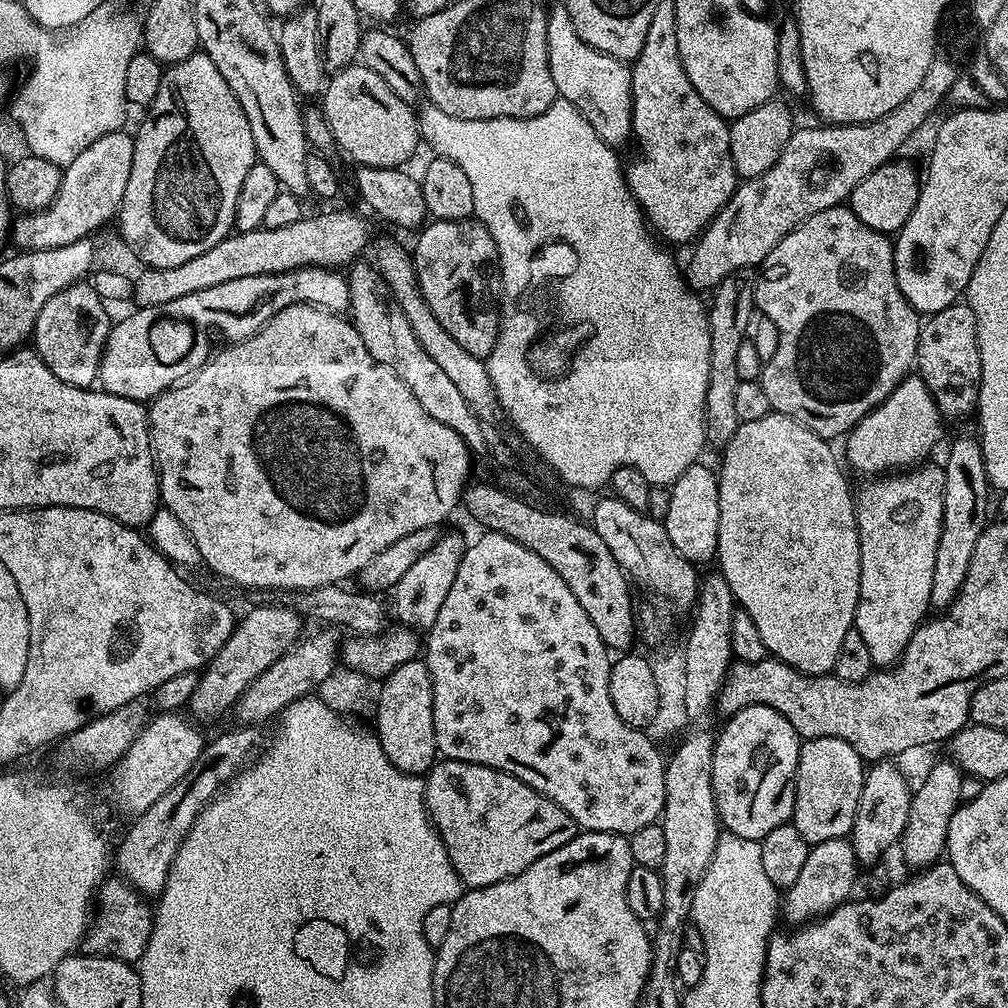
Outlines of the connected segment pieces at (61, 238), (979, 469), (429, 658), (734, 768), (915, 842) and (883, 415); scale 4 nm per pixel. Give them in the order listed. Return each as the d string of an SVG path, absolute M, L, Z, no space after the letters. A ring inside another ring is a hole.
M121 130L102 134L98 142L90 142L74 162L70 162L62 172L58 194L52 199L52 204L40 212L30 212L21 215L19 219L11 225L10 240L16 243L15 246L20 250L33 252L34 250L50 250L58 246L70 246L70 242L89 239L107 220L117 219L120 203L126 194L126 182L130 182L130 166L134 162L133 137L127 136L127 131Z
M975 435L954 437L952 445L948 448L948 457L942 461L942 467L944 469L942 526L940 527L938 550L936 551L936 561L934 562L934 574L932 575L932 589L930 590L930 605L936 610L948 608L955 602L956 596L962 590L962 582L966 582L966 570L970 566L970 558L974 554L974 546L990 520L990 517L988 517L990 485L979 439Z
M485 531L480 535L473 544L471 541L465 547L458 574L454 577L454 586L450 586L450 594L446 594L442 610L438 610L438 618L434 618L431 628L427 629L426 647L422 652L422 659L430 670L434 686L434 738L437 753L446 760L481 764L526 782L562 806L562 810L566 810L566 814L570 814L570 818L574 818L574 822L586 832L616 832L629 837L634 830L642 830L642 826L657 823L661 819L666 798L666 760L663 755L660 757L656 749L659 747L647 731L631 728L622 722L622 718L618 718L618 710L614 710L614 702L610 702L610 649L594 630L593 623L586 616L586 611L582 610L578 599L574 598L570 586L534 550L500 533Z
M746 706L746 710L738 710L723 723L724 729L719 729L716 738L712 767L712 785L720 823L741 838L764 840L770 830L778 830L778 826L792 819L802 737L790 722L786 722L786 718L782 718L782 714L778 714L778 710L770 710L770 706Z
M940 760L924 776L920 785L915 785L910 802L910 818L906 818L906 830L900 835L898 852L904 855L906 863L912 870L923 870L937 863L945 855L948 842L950 818L962 801L962 780L965 773L960 771L955 760Z
M910 374L876 409L863 416L851 432L847 433L848 460L858 471L872 472L868 474L892 474L897 470L907 470L931 457L928 455L931 454L932 447L940 440L940 424L942 425L942 417L926 382L922 382L918 374Z

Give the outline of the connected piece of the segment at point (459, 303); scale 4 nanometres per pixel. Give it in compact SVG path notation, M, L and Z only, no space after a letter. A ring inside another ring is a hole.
M475 218L432 220L420 234L410 255L426 306L442 322L446 334L452 335L470 354L486 358L498 342L502 319L502 308L500 312L496 301L496 295L502 291L500 259L490 230Z

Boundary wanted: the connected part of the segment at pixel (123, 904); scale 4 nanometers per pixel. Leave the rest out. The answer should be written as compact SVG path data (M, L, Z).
M112 874L105 879L94 897L94 915L88 932L80 941L79 951L85 956L112 956L130 965L142 958L150 942L154 908L127 880Z

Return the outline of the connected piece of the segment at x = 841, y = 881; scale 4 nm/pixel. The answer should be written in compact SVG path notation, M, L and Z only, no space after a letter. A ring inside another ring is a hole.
M830 838L826 842L811 845L806 863L798 873L794 886L790 886L783 893L783 919L785 916L792 923L789 925L799 926L834 911L839 904L845 903L853 895L852 887L856 884L856 871L858 865L851 839Z

